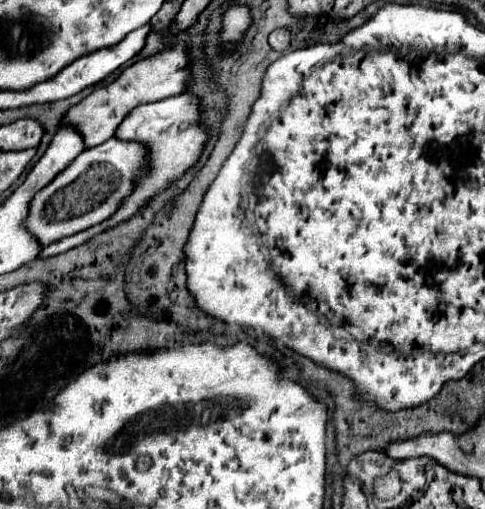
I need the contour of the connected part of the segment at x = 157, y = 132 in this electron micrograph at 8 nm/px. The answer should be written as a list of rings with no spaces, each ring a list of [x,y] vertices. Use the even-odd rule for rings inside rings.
[[[179,94],[179,96],[171,96],[171,98],[165,98],[159,102],[141,104],[137,108],[133,108],[127,114],[127,118],[121,122],[121,126],[117,128],[115,136],[121,140],[139,140],[139,142],[145,142],[147,146],[151,146],[151,172],[155,170],[155,174],[149,174],[147,178],[143,178],[143,182],[139,182],[135,186],[131,198],[127,198],[123,202],[123,206],[109,220],[105,220],[97,226],[91,226],[79,234],[61,238],[59,242],[53,242],[51,246],[45,246],[39,254],[39,258],[57,256],[57,254],[63,254],[71,248],[77,248],[77,246],[89,242],[93,236],[97,236],[97,234],[113,228],[113,226],[119,226],[119,224],[127,222],[129,218],[133,218],[135,214],[139,214],[149,204],[149,200],[153,200],[157,194],[165,192],[169,186],[173,186],[181,176],[185,176],[199,162],[203,148],[211,136],[211,130],[203,126],[201,100],[195,94]],[[159,170],[163,174],[159,174]]]

